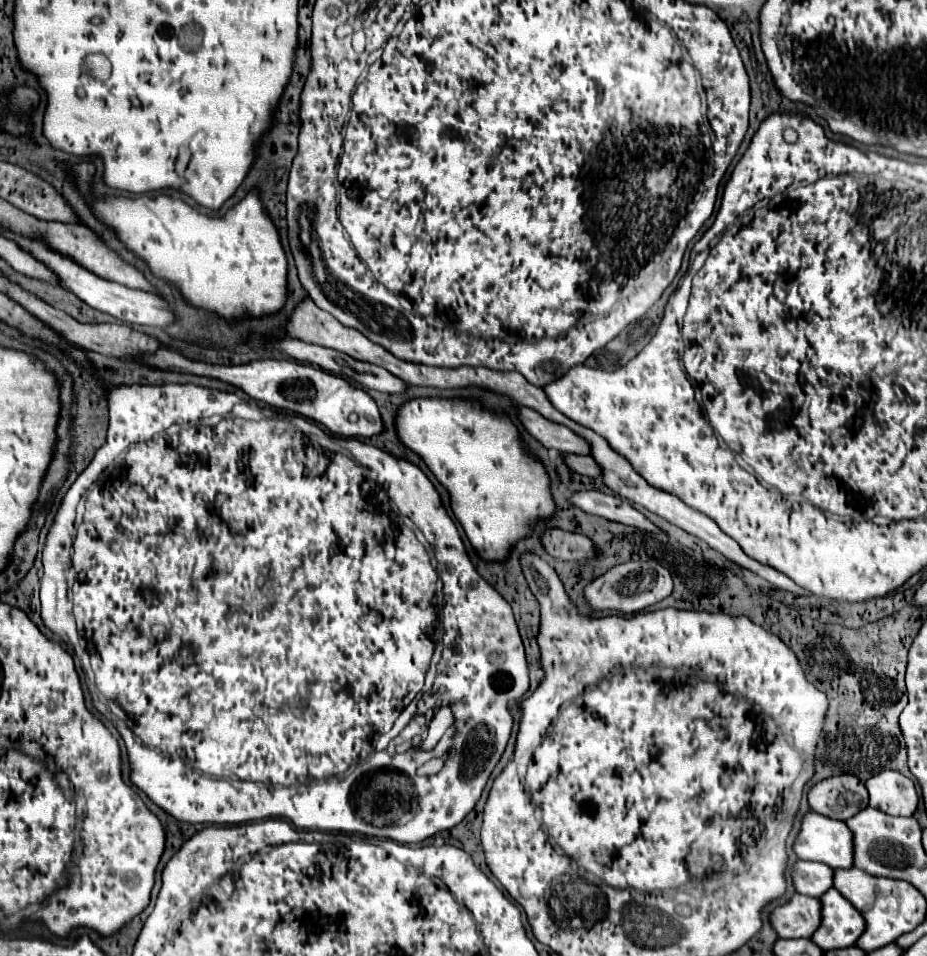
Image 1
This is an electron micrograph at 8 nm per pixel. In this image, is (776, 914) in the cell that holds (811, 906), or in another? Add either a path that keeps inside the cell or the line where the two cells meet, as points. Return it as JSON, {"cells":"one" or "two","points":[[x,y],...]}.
{"cells":"one","points":[[797,907]]}

